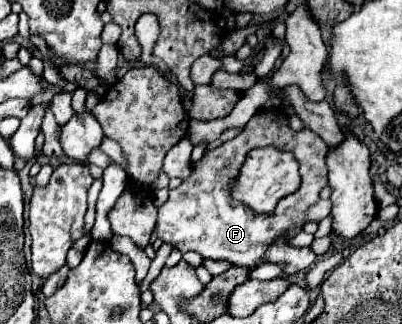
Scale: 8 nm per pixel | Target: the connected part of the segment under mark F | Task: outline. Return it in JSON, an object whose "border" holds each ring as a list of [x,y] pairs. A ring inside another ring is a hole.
{"border":[[[260,110],[258,114],[252,116],[252,120],[248,122],[242,134],[222,144],[220,148],[208,152],[198,164],[194,164],[192,174],[178,188],[170,190],[168,202],[164,202],[158,208],[156,238],[176,246],[180,252],[194,250],[210,260],[228,260],[236,266],[252,268],[264,256],[266,248],[272,242],[276,240],[288,242],[294,234],[302,230],[306,210],[310,204],[314,204],[320,198],[318,194],[328,182],[326,152],[328,152],[326,144],[310,128],[304,128],[302,132],[294,132],[286,124],[286,118],[282,112],[280,112],[280,118],[272,118],[270,112]],[[268,144],[276,146],[278,150],[288,150],[296,156],[300,164],[300,174],[302,174],[302,186],[298,188],[298,192],[282,198],[274,214],[268,214],[268,216],[250,214],[246,206],[236,202],[230,204],[230,182],[234,182],[234,176],[240,170],[240,158],[246,158],[246,154],[252,148],[268,146]],[[220,188],[222,188],[222,202],[218,202]],[[284,230],[288,230],[286,236],[284,236]]]}

